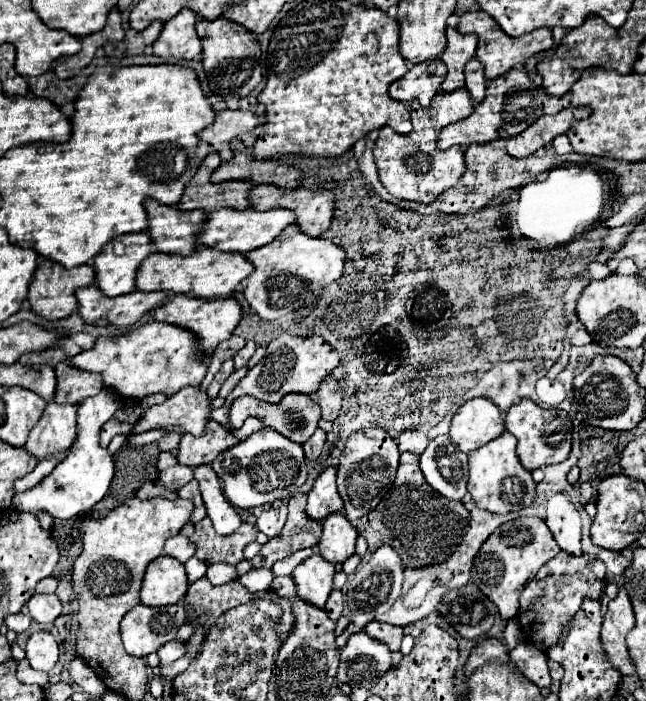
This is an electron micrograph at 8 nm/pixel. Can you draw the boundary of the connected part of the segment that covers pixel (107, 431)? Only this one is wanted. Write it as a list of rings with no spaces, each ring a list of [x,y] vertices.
[[[115,417],[110,419],[105,425],[104,429],[100,432],[100,445],[104,448],[107,448],[109,441],[113,439],[116,435],[130,435],[133,425],[122,423]]]

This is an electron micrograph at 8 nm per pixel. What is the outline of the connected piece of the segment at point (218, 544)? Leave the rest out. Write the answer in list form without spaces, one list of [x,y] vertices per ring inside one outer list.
[[[205,517],[203,521],[199,521],[195,525],[195,533],[191,535],[191,541],[197,545],[197,557],[205,563],[217,563],[217,561],[225,561],[225,563],[239,563],[243,561],[243,549],[247,543],[257,539],[259,529],[255,525],[243,523],[239,527],[239,531],[235,531],[233,535],[219,535],[213,525],[211,519]]]

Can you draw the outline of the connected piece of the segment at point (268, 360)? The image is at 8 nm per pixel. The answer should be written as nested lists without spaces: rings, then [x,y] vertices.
[[[289,333],[279,335],[267,345],[267,355],[239,381],[227,399],[251,395],[267,403],[279,403],[287,393],[315,393],[319,383],[339,365],[339,353],[321,337],[293,337]]]

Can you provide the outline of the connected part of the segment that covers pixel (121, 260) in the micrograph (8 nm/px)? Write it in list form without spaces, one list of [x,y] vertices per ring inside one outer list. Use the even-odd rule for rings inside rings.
[[[127,233],[127,235],[115,237],[95,257],[95,285],[107,297],[117,297],[117,295],[125,295],[127,291],[135,291],[135,275],[137,275],[137,269],[143,263],[143,259],[147,255],[151,255],[153,251],[155,251],[155,245],[151,243],[149,235],[145,235],[145,233]],[[117,243],[123,245],[123,253],[121,255],[117,255],[113,251]]]

